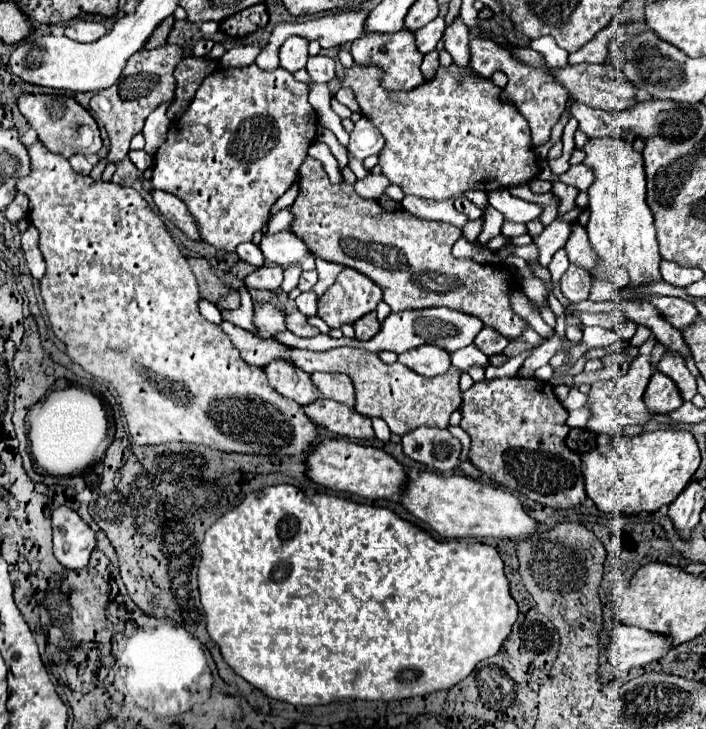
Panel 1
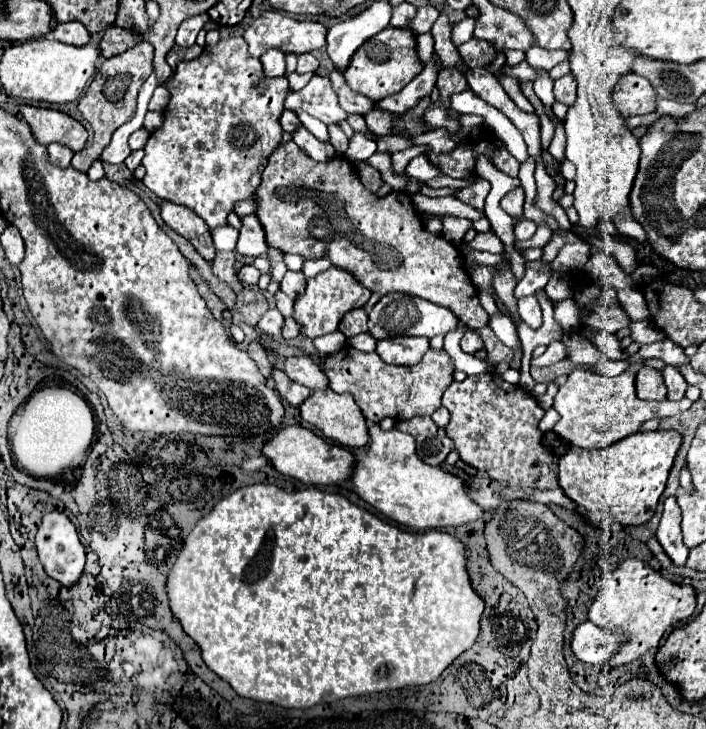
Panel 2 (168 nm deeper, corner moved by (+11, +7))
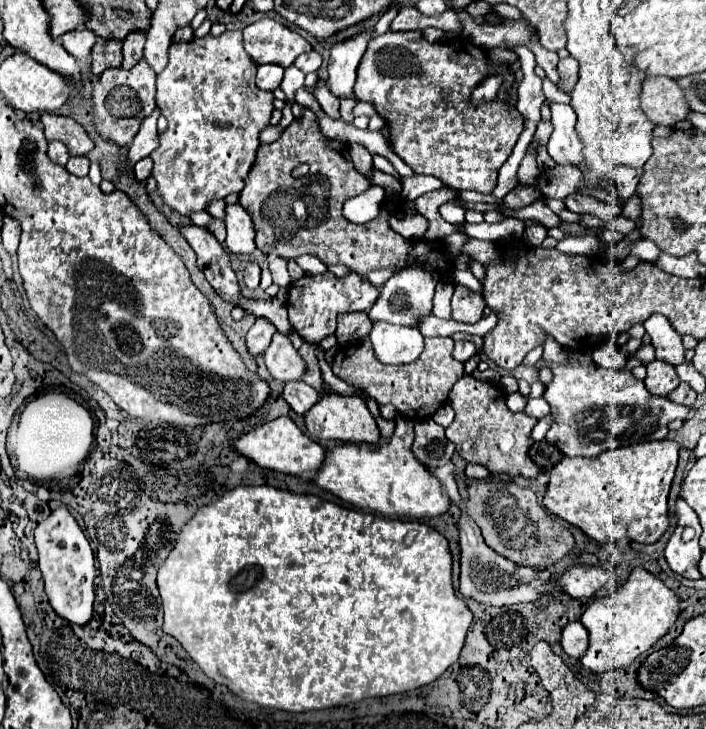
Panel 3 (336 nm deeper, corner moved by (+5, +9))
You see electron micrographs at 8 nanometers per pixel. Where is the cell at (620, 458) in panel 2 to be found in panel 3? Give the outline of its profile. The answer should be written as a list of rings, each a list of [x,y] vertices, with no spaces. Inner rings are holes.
[[[646,441],[598,457],[562,457],[550,469],[544,507],[600,543],[620,539],[654,543],[668,527],[668,491],[678,463],[678,443]]]

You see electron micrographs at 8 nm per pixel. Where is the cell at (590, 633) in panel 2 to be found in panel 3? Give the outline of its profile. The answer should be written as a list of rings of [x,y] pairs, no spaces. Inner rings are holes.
[[[580,621],[568,623],[562,631],[562,649],[570,655],[580,659],[588,649],[588,631]]]

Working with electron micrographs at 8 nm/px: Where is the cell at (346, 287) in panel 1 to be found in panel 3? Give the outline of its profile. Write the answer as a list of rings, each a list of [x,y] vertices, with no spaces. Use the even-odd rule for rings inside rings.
[[[322,273],[322,275],[304,275],[302,279],[294,281],[290,287],[290,297],[288,297],[288,317],[290,323],[296,327],[300,337],[308,343],[320,343],[324,337],[332,335],[336,331],[336,317],[342,313],[350,311],[368,311],[380,291],[370,285],[366,277],[348,273],[344,277],[334,277],[332,273]]]

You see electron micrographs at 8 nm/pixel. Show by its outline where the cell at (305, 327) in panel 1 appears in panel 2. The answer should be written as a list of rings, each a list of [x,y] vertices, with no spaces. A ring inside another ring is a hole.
[[[270,309],[262,315],[262,319],[258,321],[258,329],[270,337],[278,337],[280,335],[280,329],[282,329],[282,321],[284,317],[280,315],[278,309]]]

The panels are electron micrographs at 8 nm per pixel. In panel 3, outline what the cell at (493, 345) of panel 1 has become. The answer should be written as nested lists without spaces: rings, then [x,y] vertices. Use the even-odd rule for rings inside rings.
[[[456,341],[456,347],[454,347],[454,359],[458,361],[468,361],[474,353],[478,353],[478,347],[472,343],[472,341]]]

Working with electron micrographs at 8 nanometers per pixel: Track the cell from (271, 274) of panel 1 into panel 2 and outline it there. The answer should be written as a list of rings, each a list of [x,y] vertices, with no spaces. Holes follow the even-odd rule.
[[[244,265],[244,267],[238,271],[238,279],[240,279],[244,285],[256,285],[256,283],[258,283],[258,277],[260,277],[260,271],[258,271],[254,265]]]

